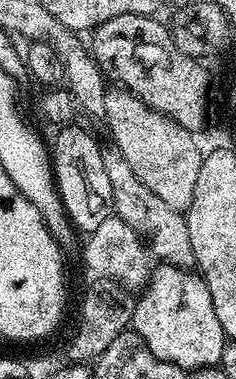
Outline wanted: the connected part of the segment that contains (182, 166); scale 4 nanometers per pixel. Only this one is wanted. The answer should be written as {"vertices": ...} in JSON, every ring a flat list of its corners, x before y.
{"vertices":[[116,86,104,93,103,123,108,123,108,132,112,135,115,151,130,162,130,170,141,182,158,194,163,202,180,213,187,213,194,198,194,186,198,182,198,170,202,166,205,153,196,145,197,137,178,126,169,116,146,106,132,92,126,92]]}

